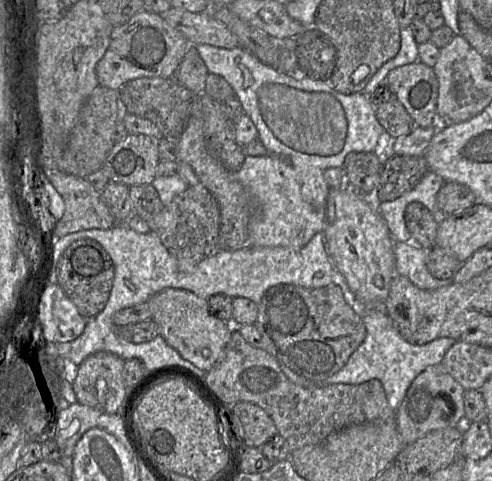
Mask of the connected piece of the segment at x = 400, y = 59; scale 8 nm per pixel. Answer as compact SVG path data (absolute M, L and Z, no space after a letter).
M410 27L401 28L400 32L401 45L398 54L386 62L369 80L362 93L370 95L375 87L382 81L386 80L388 73L400 66L412 64L419 61L418 45L414 39Z

